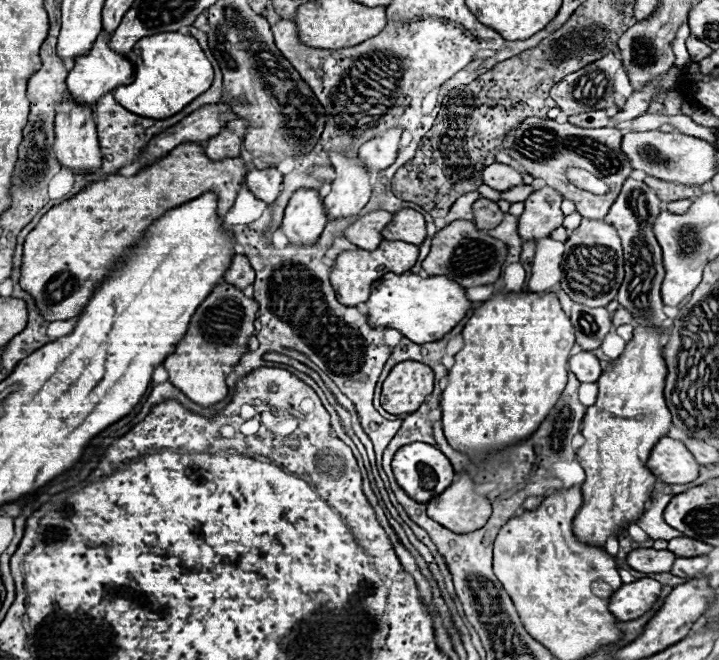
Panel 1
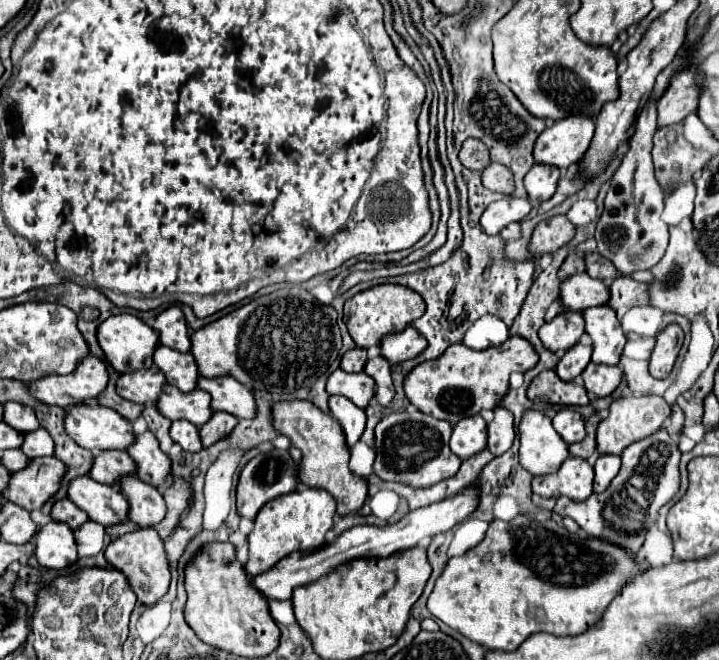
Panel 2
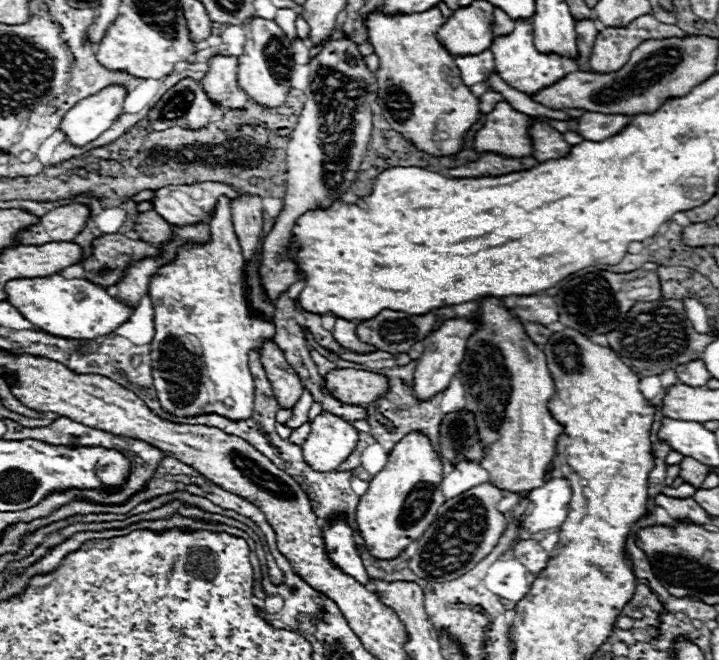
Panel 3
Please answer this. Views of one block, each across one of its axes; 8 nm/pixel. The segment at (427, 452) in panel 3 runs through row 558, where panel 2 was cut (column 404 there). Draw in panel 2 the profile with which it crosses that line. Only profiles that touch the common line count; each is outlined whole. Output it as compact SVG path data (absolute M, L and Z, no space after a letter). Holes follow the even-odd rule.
M510 336L502 346L472 350L464 344L454 344L446 354L434 362L418 364L404 380L406 396L420 412L426 412L438 420L458 424L462 418L474 416L480 410L496 408L508 392L508 378L512 372L526 372L534 368L538 354L534 346L522 336Z

